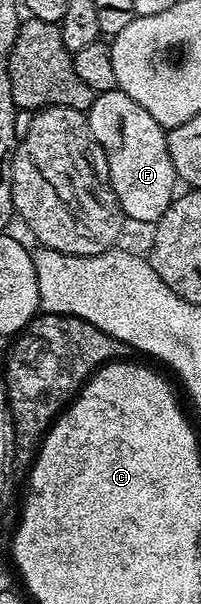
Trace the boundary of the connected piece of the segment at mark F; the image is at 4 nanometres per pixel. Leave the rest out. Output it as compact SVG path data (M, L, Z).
M119 89L99 92L86 114L88 116L88 130L95 146L97 143L104 150L105 157L108 158L106 179L116 194L121 211L131 222L133 219L136 223L155 225L162 217L162 213L166 213L166 209L178 191L176 170L170 161L165 128L160 127L158 121L154 121L154 117L150 117L150 113L146 113L146 109L142 109L142 105L138 105L138 101L134 101Z

